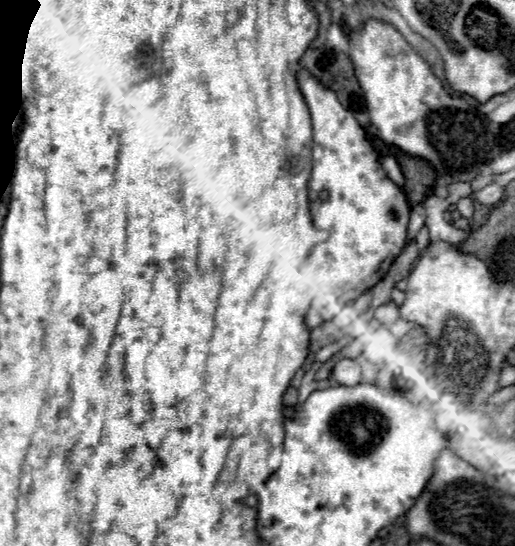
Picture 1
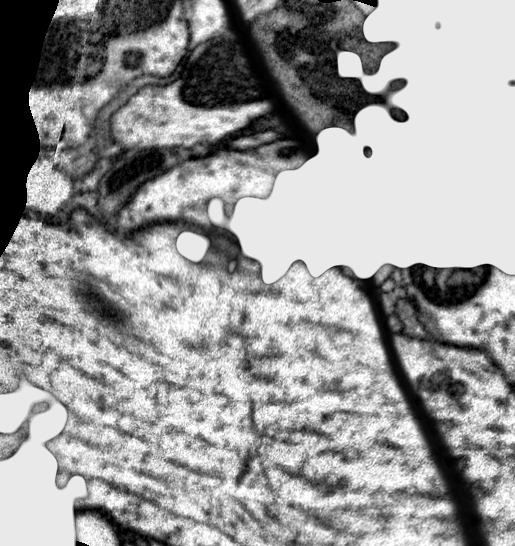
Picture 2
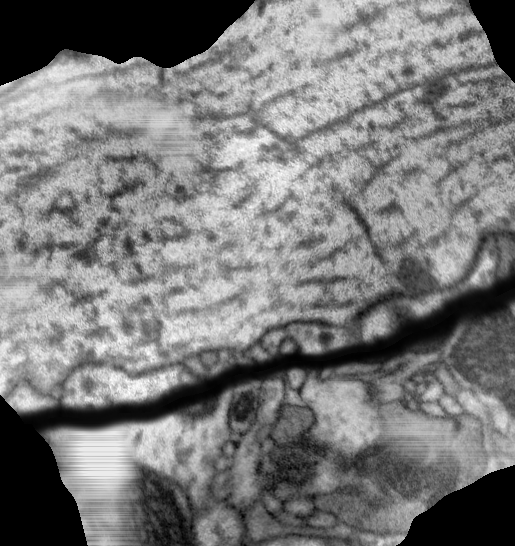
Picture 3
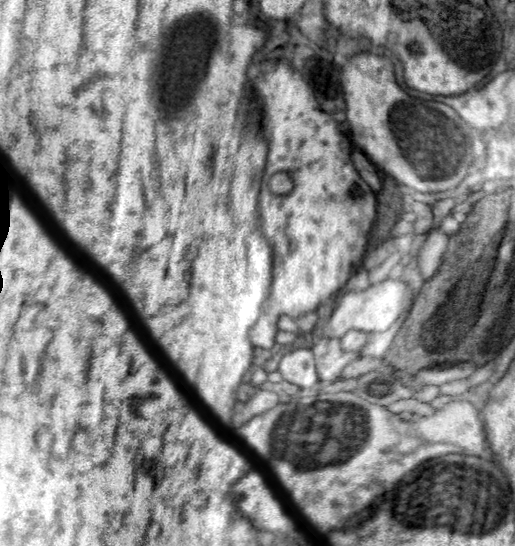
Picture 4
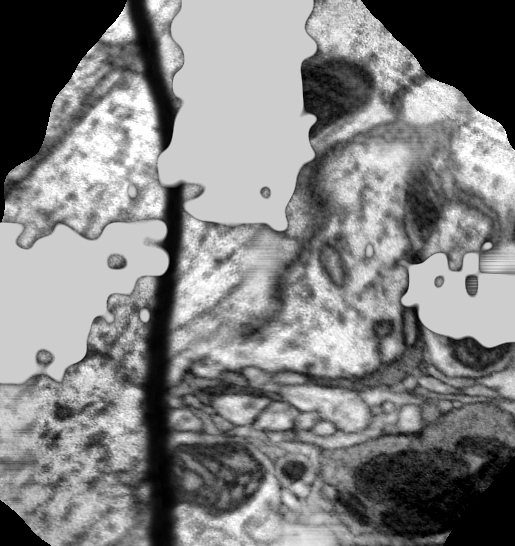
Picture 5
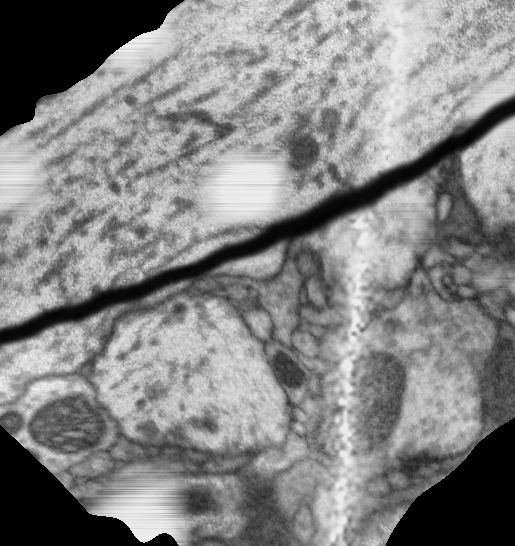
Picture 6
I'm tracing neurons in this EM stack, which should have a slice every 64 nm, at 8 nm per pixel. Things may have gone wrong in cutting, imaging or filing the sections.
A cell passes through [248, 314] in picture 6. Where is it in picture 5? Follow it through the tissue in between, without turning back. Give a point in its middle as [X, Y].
[238, 410]

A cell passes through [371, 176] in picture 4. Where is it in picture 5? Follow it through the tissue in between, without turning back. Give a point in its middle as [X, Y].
[411, 328]

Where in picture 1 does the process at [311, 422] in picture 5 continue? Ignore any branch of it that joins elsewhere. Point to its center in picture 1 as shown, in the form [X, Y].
[388, 313]

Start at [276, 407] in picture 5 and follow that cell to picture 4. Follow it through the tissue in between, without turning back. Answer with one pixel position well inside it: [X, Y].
[330, 361]

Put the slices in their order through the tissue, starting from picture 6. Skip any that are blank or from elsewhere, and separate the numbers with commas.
6, 1, 3, 2, 4, 5

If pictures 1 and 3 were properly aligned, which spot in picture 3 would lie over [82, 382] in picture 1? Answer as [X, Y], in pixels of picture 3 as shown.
[127, 139]

